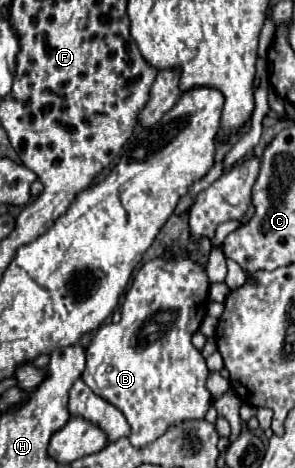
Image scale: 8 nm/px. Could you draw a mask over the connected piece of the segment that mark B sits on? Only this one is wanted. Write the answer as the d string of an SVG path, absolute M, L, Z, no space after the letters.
M159 256L143 264L143 268L137 272L121 306L119 324L103 324L87 346L87 364L81 378L97 396L123 412L131 424L129 442L135 448L155 442L171 426L179 426L187 420L201 420L211 406L211 394L205 388L209 368L201 352L191 344L191 336L199 330L201 320L207 314L207 296L209 278L203 266L189 258L165 260Z

